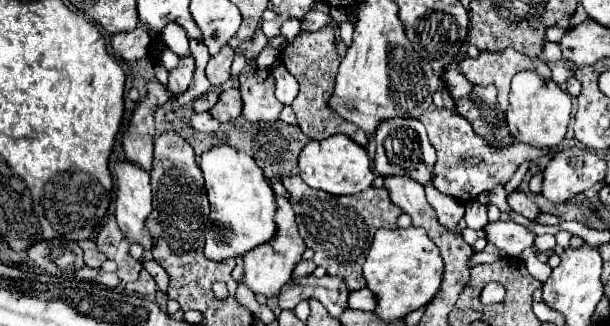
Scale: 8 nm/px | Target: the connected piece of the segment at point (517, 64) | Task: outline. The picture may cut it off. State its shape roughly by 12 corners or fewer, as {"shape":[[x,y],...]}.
{"shape":[[515,49],[479,53],[459,61],[473,85],[495,85],[507,111],[509,83],[519,71],[551,77],[541,59]]}

